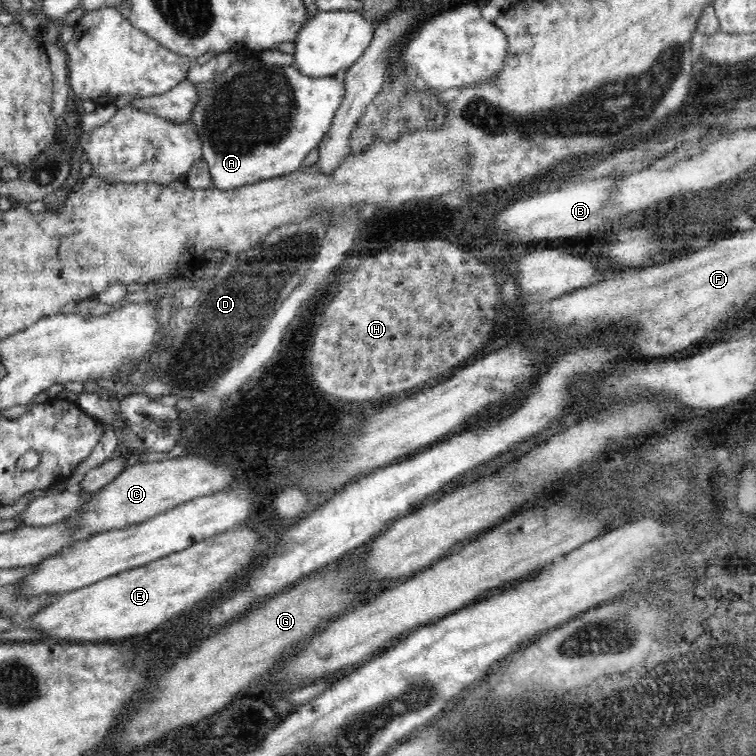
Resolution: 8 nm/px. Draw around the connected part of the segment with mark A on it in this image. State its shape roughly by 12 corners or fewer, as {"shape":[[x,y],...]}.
{"shape":[[293,65],[198,91],[188,122],[214,187],[302,166],[345,81]]}

